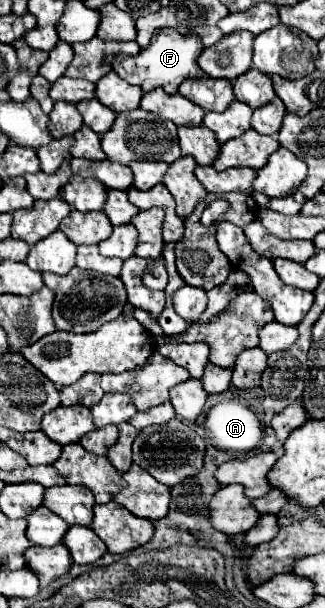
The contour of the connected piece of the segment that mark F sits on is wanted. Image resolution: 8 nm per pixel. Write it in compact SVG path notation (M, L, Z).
M159 29L155 33L155 37L151 39L151 45L141 49L141 53L137 53L135 57L113 57L111 65L113 71L127 79L131 85L139 85L145 93L155 89L155 87L163 87L167 93L177 93L177 87L185 81L185 79L197 79L203 77L203 71L197 65L197 57L203 51L203 45L199 41L199 37L185 37L175 29Z

